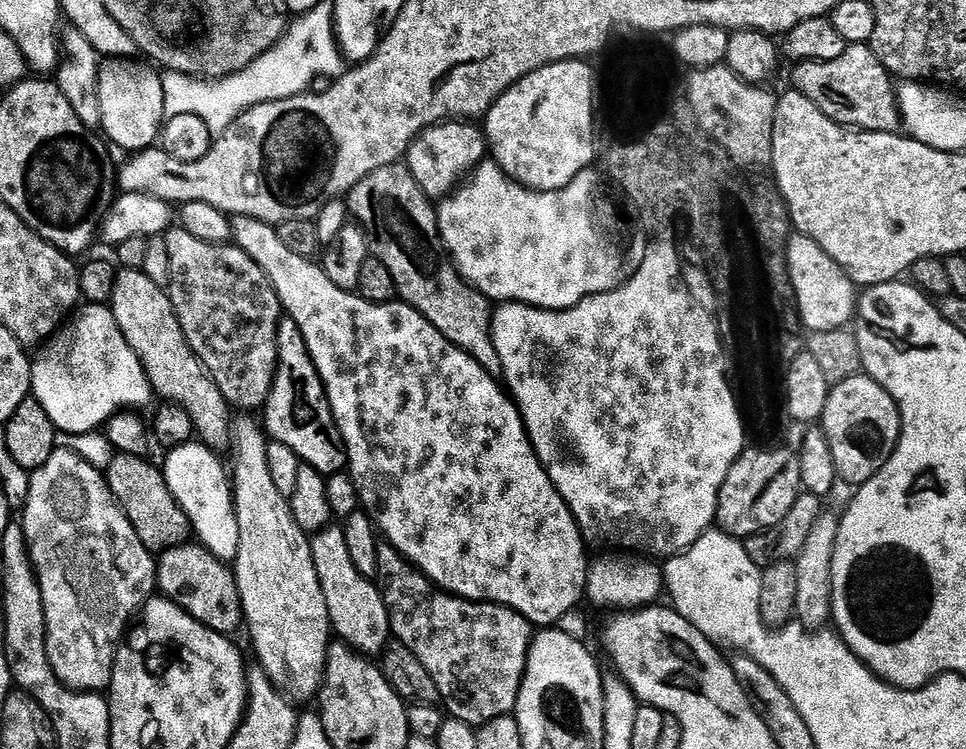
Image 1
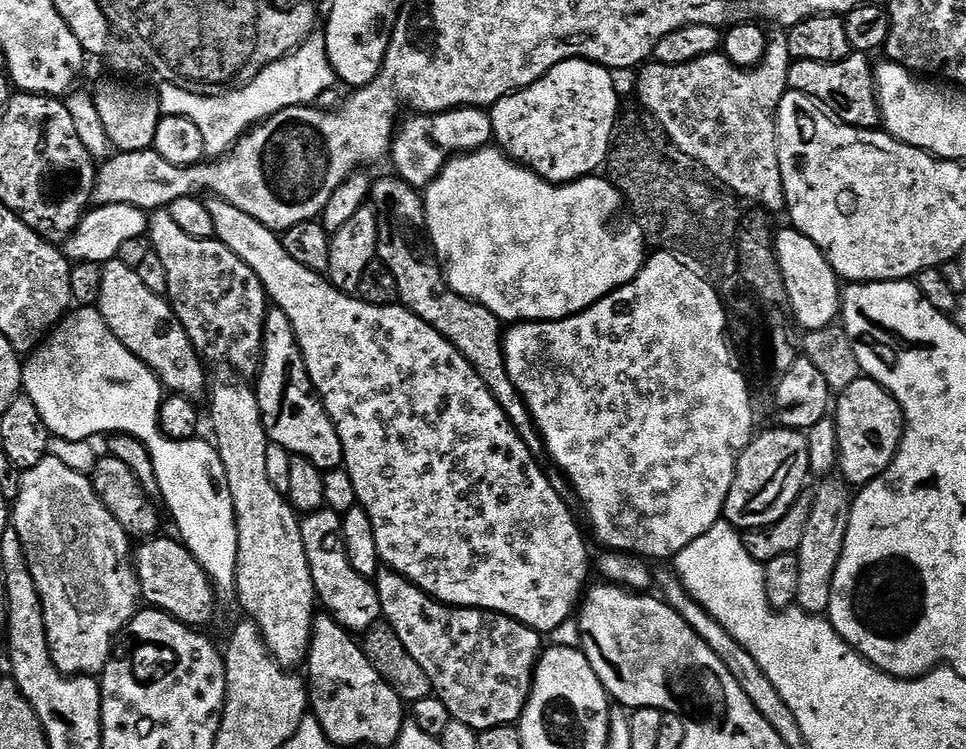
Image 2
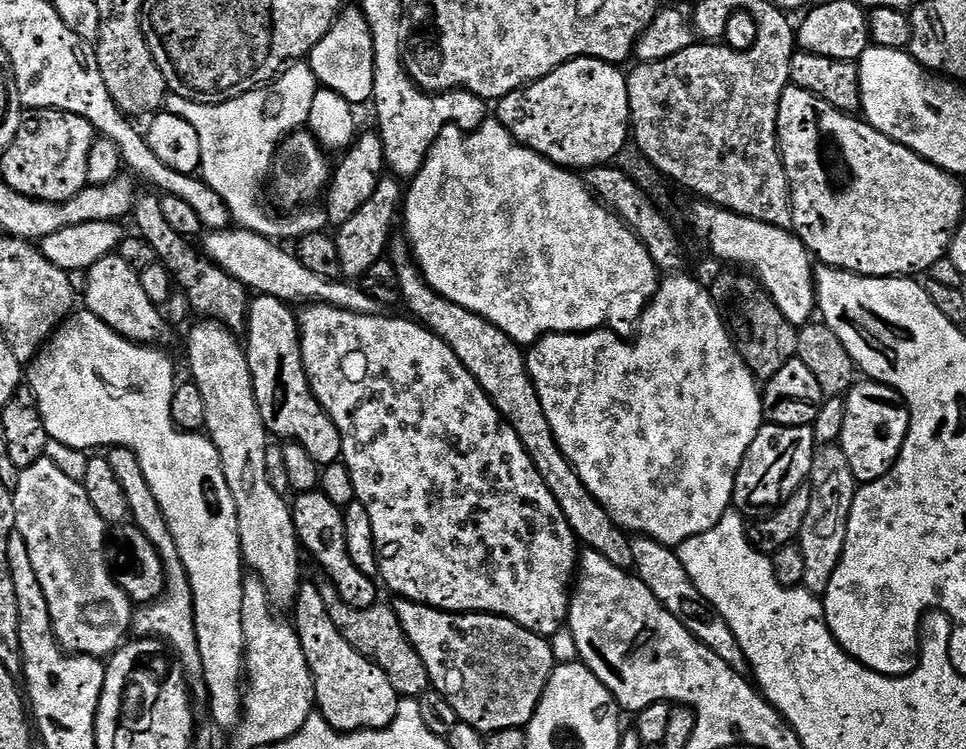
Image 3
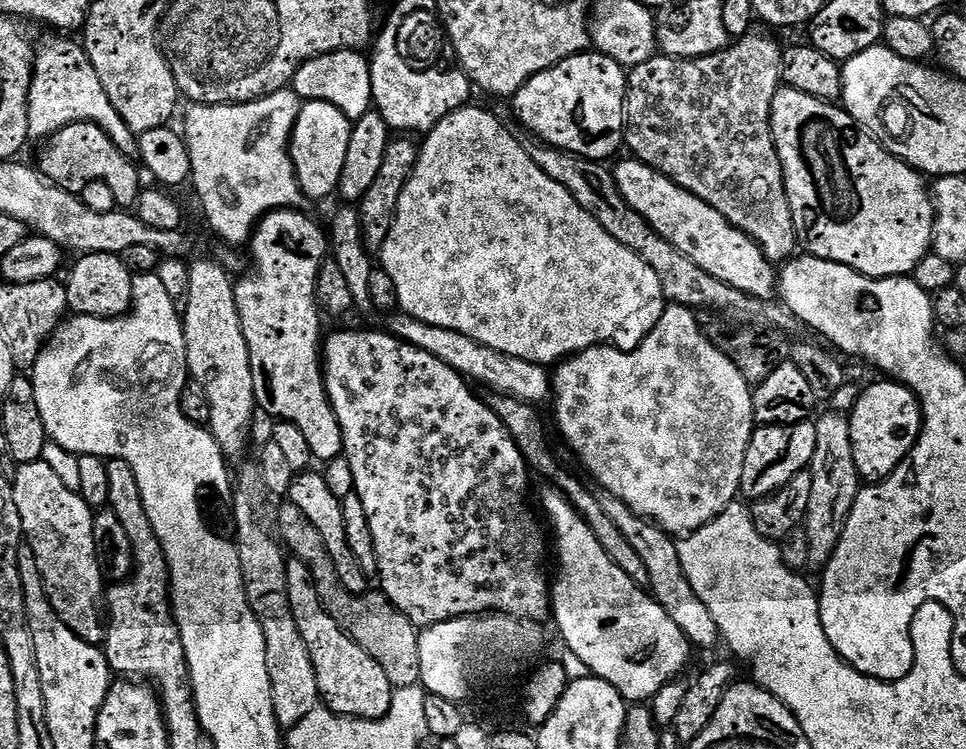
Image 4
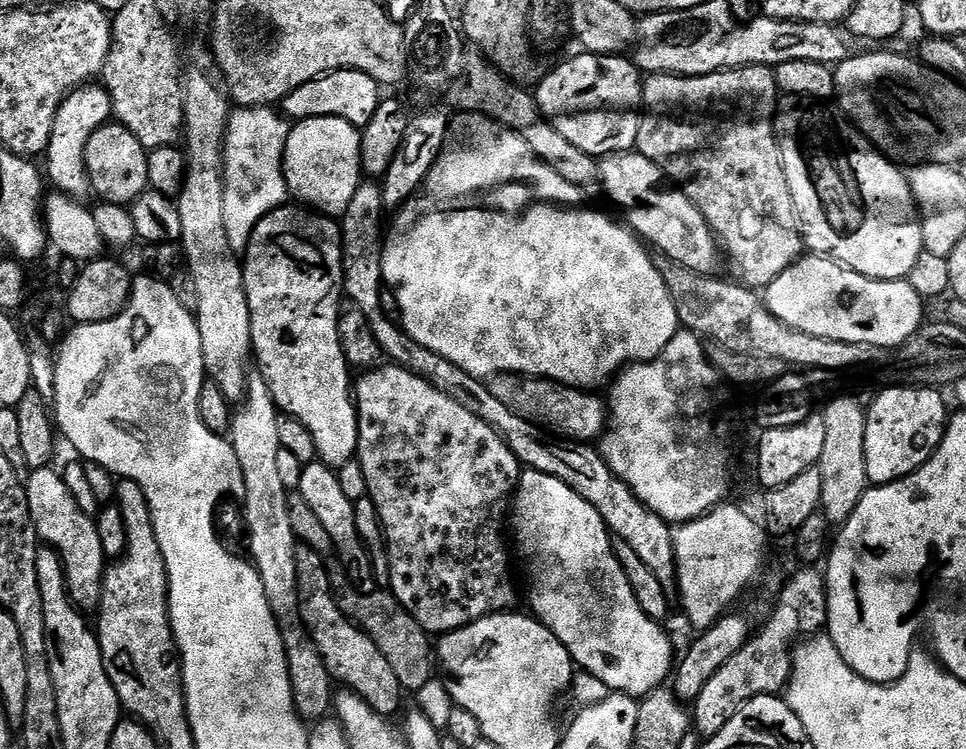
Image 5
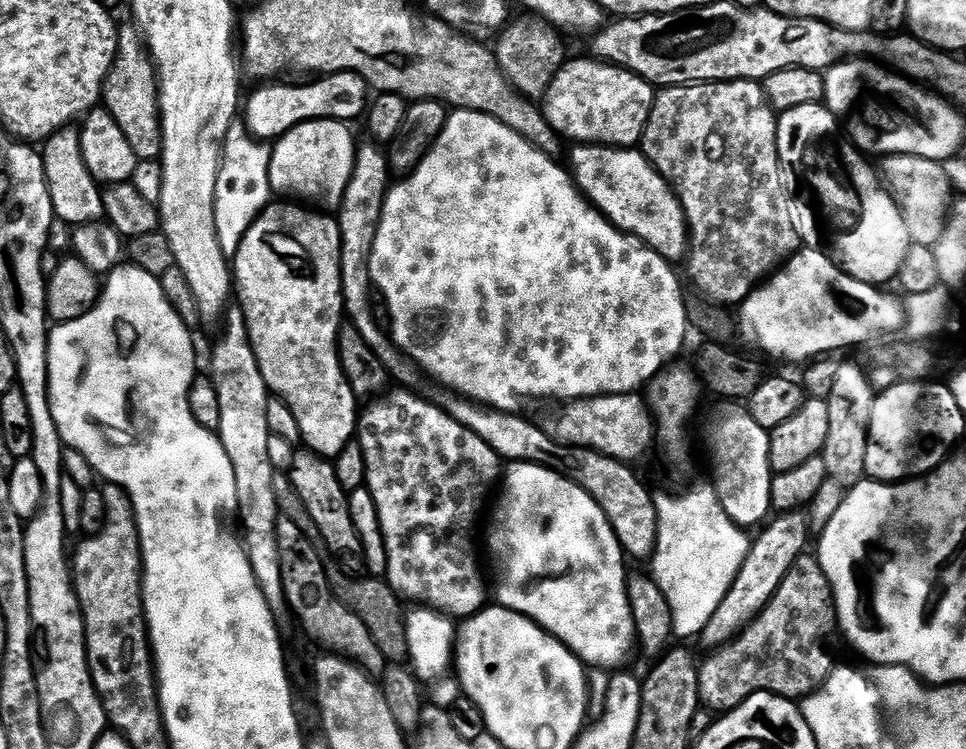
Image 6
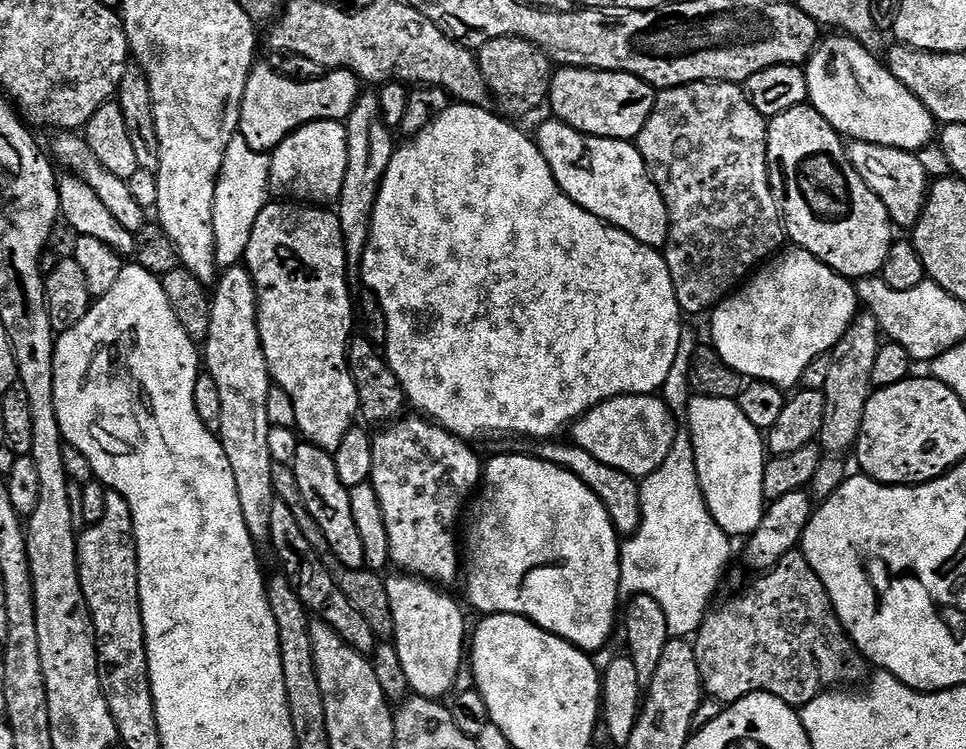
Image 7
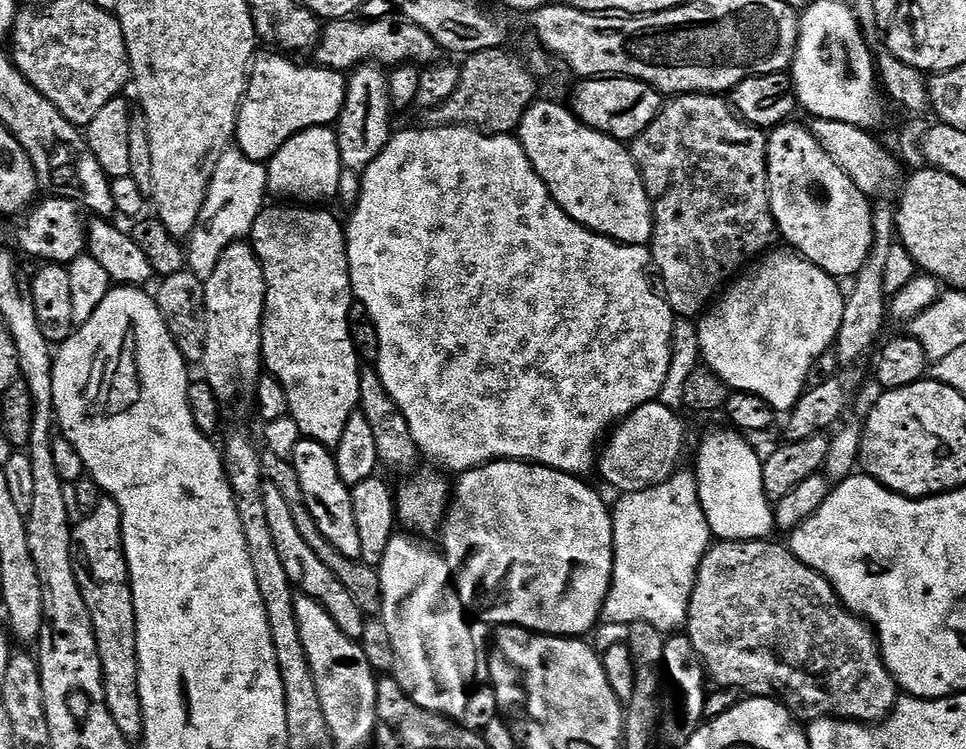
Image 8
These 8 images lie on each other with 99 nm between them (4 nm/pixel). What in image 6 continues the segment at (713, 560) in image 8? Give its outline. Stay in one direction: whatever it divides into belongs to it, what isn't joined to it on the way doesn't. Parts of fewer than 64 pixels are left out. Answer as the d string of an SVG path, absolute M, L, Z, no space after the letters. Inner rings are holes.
M815 555L800 556L790 566L790 570L782 578L778 590L770 598L770 602L752 621L741 630L728 644L715 649L705 664L699 665L700 688L698 700L715 714L731 712L750 694L755 692L772 692L775 696L803 698L818 688L834 667L834 661L828 657L828 635L834 632L834 605L832 589L822 570L819 559Z

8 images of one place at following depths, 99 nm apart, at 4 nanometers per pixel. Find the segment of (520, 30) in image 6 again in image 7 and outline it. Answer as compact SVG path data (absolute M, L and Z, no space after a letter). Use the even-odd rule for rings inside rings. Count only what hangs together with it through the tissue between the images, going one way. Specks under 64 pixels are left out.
M517 36L506 38L494 38L483 41L478 48L478 59L482 78L486 82L491 99L496 99L495 107L501 113L508 114L508 111L517 112L520 116L528 116L535 108L544 108L548 99L550 82L554 65L548 55L540 49L537 44L526 42ZM508 60L516 63L516 69L508 80ZM516 96L524 96L519 100ZM500 108L501 109L500 109Z

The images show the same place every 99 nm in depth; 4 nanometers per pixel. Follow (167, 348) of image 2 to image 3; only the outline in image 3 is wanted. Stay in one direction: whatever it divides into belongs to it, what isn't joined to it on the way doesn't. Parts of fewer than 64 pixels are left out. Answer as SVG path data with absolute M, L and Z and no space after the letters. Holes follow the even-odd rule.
M120 254L104 256L87 269L88 285L82 288L82 300L85 300L87 311L97 316L106 326L110 326L120 336L134 340L138 344L159 345L160 339L168 332L168 324L160 313L161 305L150 298L143 290L140 281L141 273L131 268Z

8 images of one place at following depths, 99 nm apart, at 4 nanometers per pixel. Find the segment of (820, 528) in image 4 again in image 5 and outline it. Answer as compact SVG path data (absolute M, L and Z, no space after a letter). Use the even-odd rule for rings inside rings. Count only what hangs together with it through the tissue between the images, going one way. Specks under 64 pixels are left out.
M836 396L822 409L826 438L820 455L820 508L829 525L843 525L845 519L864 496L870 481L864 461L865 405L852 396Z

